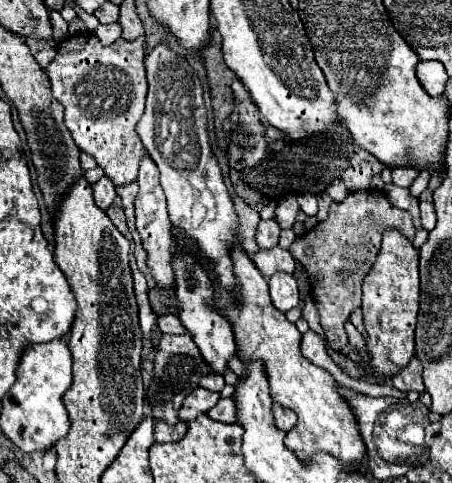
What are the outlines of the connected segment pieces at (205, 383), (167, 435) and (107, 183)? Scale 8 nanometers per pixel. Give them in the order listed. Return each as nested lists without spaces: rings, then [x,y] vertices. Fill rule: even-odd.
[[[211,374],[211,376],[205,376],[205,378],[201,380],[201,386],[203,386],[205,390],[211,390],[211,392],[221,392],[223,386],[225,386],[225,380],[223,380],[221,374]]]
[[[159,420],[155,424],[155,440],[157,442],[177,442],[187,434],[187,426],[185,422],[177,422],[175,426],[169,426],[167,422]]]
[[[107,176],[99,178],[95,184],[93,184],[93,196],[95,196],[95,204],[103,210],[107,210],[113,200],[115,200],[115,186],[111,184],[111,180],[107,180]]]

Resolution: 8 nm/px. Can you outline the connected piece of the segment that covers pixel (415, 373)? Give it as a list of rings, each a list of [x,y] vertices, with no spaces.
[[[411,360],[397,376],[391,378],[393,386],[403,390],[403,392],[409,392],[409,390],[415,390],[415,392],[423,392],[425,386],[423,386],[423,378],[421,378],[421,364],[419,360]]]

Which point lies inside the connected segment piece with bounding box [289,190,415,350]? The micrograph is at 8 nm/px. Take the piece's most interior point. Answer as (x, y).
(344, 247)

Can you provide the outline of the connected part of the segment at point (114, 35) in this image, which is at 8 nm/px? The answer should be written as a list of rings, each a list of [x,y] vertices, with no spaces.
[[[113,22],[113,24],[107,24],[107,26],[99,26],[95,30],[97,38],[101,40],[101,44],[113,44],[117,38],[121,38],[121,28],[119,28],[119,22]]]

